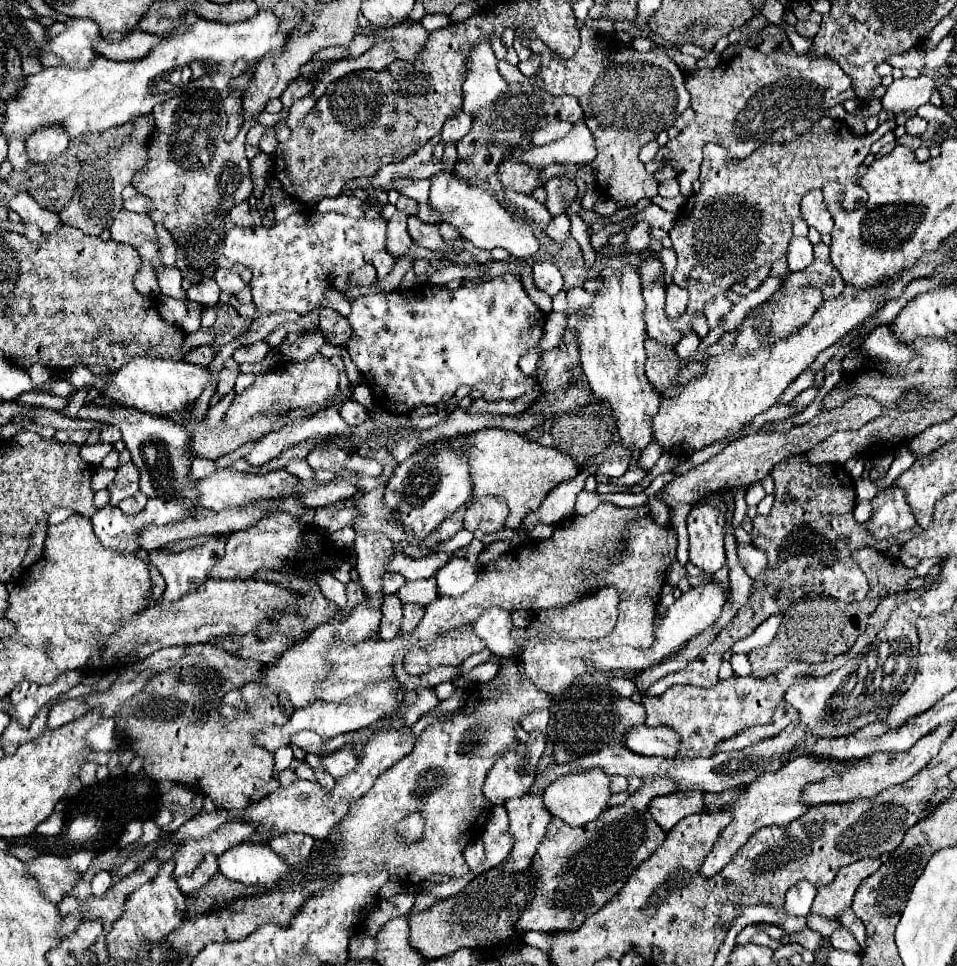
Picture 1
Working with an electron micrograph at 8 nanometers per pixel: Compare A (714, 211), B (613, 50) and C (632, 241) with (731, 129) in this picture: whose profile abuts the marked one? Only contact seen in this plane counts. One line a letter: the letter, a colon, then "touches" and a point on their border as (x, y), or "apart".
A: touches (728, 152)
B: touches (687, 90)
C: apart

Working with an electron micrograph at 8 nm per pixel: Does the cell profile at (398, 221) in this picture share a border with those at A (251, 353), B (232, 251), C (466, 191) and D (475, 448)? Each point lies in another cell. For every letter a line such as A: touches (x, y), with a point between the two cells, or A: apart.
A: apart
B: touches (385, 234)
C: apart
D: apart

